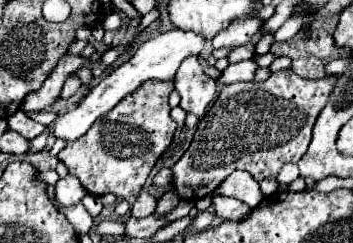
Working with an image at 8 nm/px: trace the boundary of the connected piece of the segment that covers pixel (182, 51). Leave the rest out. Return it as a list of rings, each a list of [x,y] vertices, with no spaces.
[[[172,29],[172,31],[166,31],[166,33],[158,33],[154,37],[150,37],[148,41],[144,41],[138,51],[134,53],[134,57],[118,67],[116,71],[112,71],[110,75],[102,77],[98,81],[98,85],[94,85],[90,89],[90,93],[80,101],[80,105],[72,111],[66,111],[62,113],[56,121],[54,121],[54,137],[58,139],[64,139],[64,141],[76,141],[78,137],[82,137],[90,125],[104,113],[108,113],[120,99],[124,99],[128,93],[136,91],[144,81],[148,79],[158,79],[158,81],[170,81],[174,79],[174,73],[178,71],[178,65],[186,59],[186,57],[192,57],[192,55],[200,55],[200,51],[204,49],[206,45],[206,39],[194,31],[182,31],[182,29]]]

